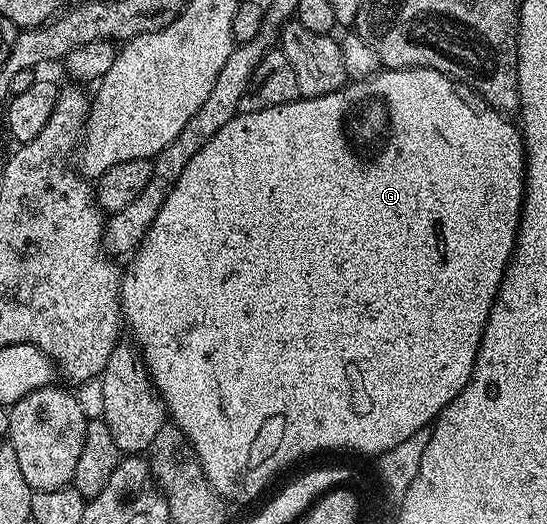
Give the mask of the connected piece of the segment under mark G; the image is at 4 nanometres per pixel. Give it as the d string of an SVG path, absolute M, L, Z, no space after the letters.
M414 66L414 67L412 67L412 68L406 68L406 69L403 69L403 70L391 70L391 69L388 69L388 68L385 68L385 69L382 69L382 70L381 70L381 71L380 71L380 72L378 72L378 73L376 73L376 74L374 74L374 75L373 75L373 77L372 77L372 78L366 78L366 79L364 79L364 80L353 80L353 81L350 81L350 82L349 82L349 83L348 83L348 84L346 84L346 85L343 85L343 86L341 86L341 87L340 87L340 88L338 88L338 89L337 89L337 90L336 90L336 91L335 91L335 92L331 92L331 93L330 93L330 94L328 94L328 95L327 95L327 96L319 96L319 97L318 97L318 98L302 98L302 97L300 97L300 98L298 98L298 99L297 99L297 101L295 101L295 102L288 102L288 103L287 103L287 104L283 104L283 105L282 105L282 106L268 106L268 107L267 107L267 108L263 108L263 109L262 109L262 110L260 110L260 111L259 111L259 112L247 112L247 113L246 113L246 114L242 114L242 113L240 113L240 112L239 112L239 113L238 113L238 114L237 114L237 115L236 115L236 116L235 116L235 117L233 117L233 118L232 118L232 120L231 120L231 121L230 121L230 122L228 122L228 123L227 123L227 124L223 124L223 128L219 128L219 132L215 132L215 136L211 136L211 140L207 140L207 144L203 144L203 148L199 148L199 152L195 152L195 156L191 156L191 160L187 160L187 168L183 168L183 176L179 176L179 180L175 180L175 188L171 188L171 192L170 192L170 193L169 193L169 195L168 195L168 196L167 196L167 200L163 200L163 208L159 208L159 216L155 216L155 224L151 224L151 228L150 228L150 229L149 229L149 231L148 231L148 232L147 232L147 236L146 236L146 237L145 237L145 239L144 239L144 240L142 240L142 242L141 242L141 247L140 247L140 248L138 248L138 250L137 250L137 253L136 253L136 254L134 254L134 255L132 255L132 258L131 258L131 261L130 261L130 262L129 262L129 263L128 263L128 265L129 265L129 264L130 264L130 266L129 266L129 271L128 271L128 270L127 270L127 269L126 269L126 270L125 270L125 271L124 271L124 274L123 274L123 277L122 277L122 280L121 280L121 317L122 317L122 319L123 319L123 322L124 322L124 325L125 325L125 326L126 326L126 327L127 327L127 330L128 330L128 326L129 326L129 330L130 330L130 332L131 332L131 333L133 333L133 338L134 338L134 339L133 339L133 338L132 338L132 341L133 341L133 342L134 342L134 343L135 343L135 345L136 345L136 347L137 347L137 349L138 349L138 351L139 351L139 353L140 353L140 355L141 355L141 359L143 359L143 360L144 360L144 361L145 361L145 369L146 369L146 370L148 370L148 371L149 371L149 379L150 379L150 380L152 380L152 381L153 381L153 387L154 387L154 388L156 388L156 389L157 389L157 393L158 393L158 394L160 394L160 396L161 396L161 400L162 400L162 402L164 402L164 403L165 403L165 409L166 409L166 411L167 411L167 414L168 414L168 417L169 417L169 418L170 418L170 419L171 419L171 422L172 422L172 425L175 425L175 426L178 426L178 427L179 427L179 428L180 428L180 429L181 429L181 430L182 430L182 432L183 432L183 433L185 433L185 435L187 435L187 436L188 436L188 438L189 438L189 443L191 443L191 444L192 444L192 446L193 446L193 450L194 450L194 451L195 451L195 452L196 452L196 454L197 454L197 459L198 459L198 460L199 460L199 464L200 464L200 465L201 465L201 467L202 467L202 468L203 468L203 472L204 472L204 473L205 473L205 475L206 475L206 476L207 476L207 480L208 480L208 481L209 481L209 483L210 483L210 484L211 484L211 488L212 488L212 489L213 489L213 490L214 490L214 492L216 492L216 494L220 494L220 495L221 495L221 497L222 497L222 499L225 499L225 500L228 500L228 501L229 501L229 502L230 502L230 503L232 503L232 502L231 502L231 501L233 501L233 502L249 502L249 501L251 501L251 500L252 500L252 498L257 498L257 497L259 497L259 496L260 496L260 494L261 494L261 489L263 489L263 488L264 488L264 486L265 486L265 485L267 485L267 484L268 484L268 482L269 482L269 481L271 481L271 480L272 480L272 478L273 478L273 474L277 474L277 473L279 473L279 472L280 472L280 470L281 470L281 469L283 469L283 468L284 468L284 466L289 466L289 465L291 465L291 464L292 464L292 462L293 462L293 461L295 461L295 460L296 460L296 458L301 458L301 457L303 457L303 456L304 456L304 454L313 454L313 453L315 453L315 452L316 452L316 450L354 450L354 452L355 452L355 453L357 453L357 454L373 454L373 456L380 456L380 455L381 455L381 454L382 454L382 453L384 453L384 451L385 451L385 450L387 450L387 449L391 449L391 448L394 448L394 446L396 446L396 445L397 445L397 444L400 444L400 443L402 443L402 442L403 442L403 440L406 440L406 439L410 439L410 437L411 437L411 436L412 436L412 435L414 435L414 433L415 433L415 432L418 432L418 431L419 431L419 429L423 429L423 428L425 428L425 427L428 427L428 426L429 426L429 425L430 425L430 423L432 423L432 422L433 422L433 421L434 421L434 420L435 420L435 419L436 419L436 418L438 418L438 416L439 416L439 415L441 415L441 413L442 413L442 412L443 412L443 408L447 408L447 404L451 404L451 400L455 400L455 396L459 396L459 392L463 392L463 388L464 388L464 387L465 387L465 385L466 385L466 384L468 384L468 383L469 383L469 381L470 381L470 380L471 380L471 372L472 372L472 371L473 371L473 369L474 369L474 368L475 368L475 360L476 360L476 359L477 359L477 353L478 353L478 352L479 352L479 344L480 344L480 343L481 343L481 337L482 337L482 336L483 336L483 332L484 332L484 331L485 331L485 325L486 325L486 324L487 324L487 320L488 320L488 319L489 319L489 313L490 313L490 312L491 312L491 308L492 308L492 307L493 307L493 301L495 301L495 300L496 300L496 298L497 298L497 290L498 290L498 289L499 289L499 287L501 287L501 281L502 281L502 280L503 280L503 276L504 276L504 275L505 275L505 270L506 270L506 268L507 268L507 267L509 267L509 259L510 259L510 258L512 258L512 257L513 257L513 249L514 249L514 248L515 248L515 244L516 244L516 243L517 243L517 229L519 229L519 228L520 228L520 226L521 226L521 206L522 206L522 205L523 205L523 203L525 203L525 141L524 141L524 140L522 140L522 139L521 139L521 132L520 132L520 129L519 129L519 126L518 126L518 123L517 123L517 122L516 122L516 121L513 121L513 120L510 120L510 119L509 119L509 118L508 118L508 117L506 117L506 115L504 115L504 114L502 114L502 113L500 113L500 112L498 112L498 111L496 111L496 110L494 110L494 109L492 109L492 108L485 108L485 109L482 109L482 111L483 111L483 112L482 112L482 114L477 114L477 110L476 110L476 108L475 108L475 107L473 107L473 106L468 106L468 104L467 104L467 103L465 103L465 102L464 102L464 100L463 100L463 99L461 99L461 98L460 98L460 96L459 96L459 95L457 95L457 90L456 90L456 89L457 89L457 90L458 90L458 87L457 87L457 86L456 86L456 85L454 85L454 83L453 83L453 82L452 82L452 81L450 81L450 79L448 79L448 78L446 78L446 77L445 77L445 75L443 75L443 74L440 74L440 73L439 73L439 72L435 72L435 71L434 71L434 70L428 70L428 69L427 69L427 68L423 68L423 67L422 67L422 66Z

